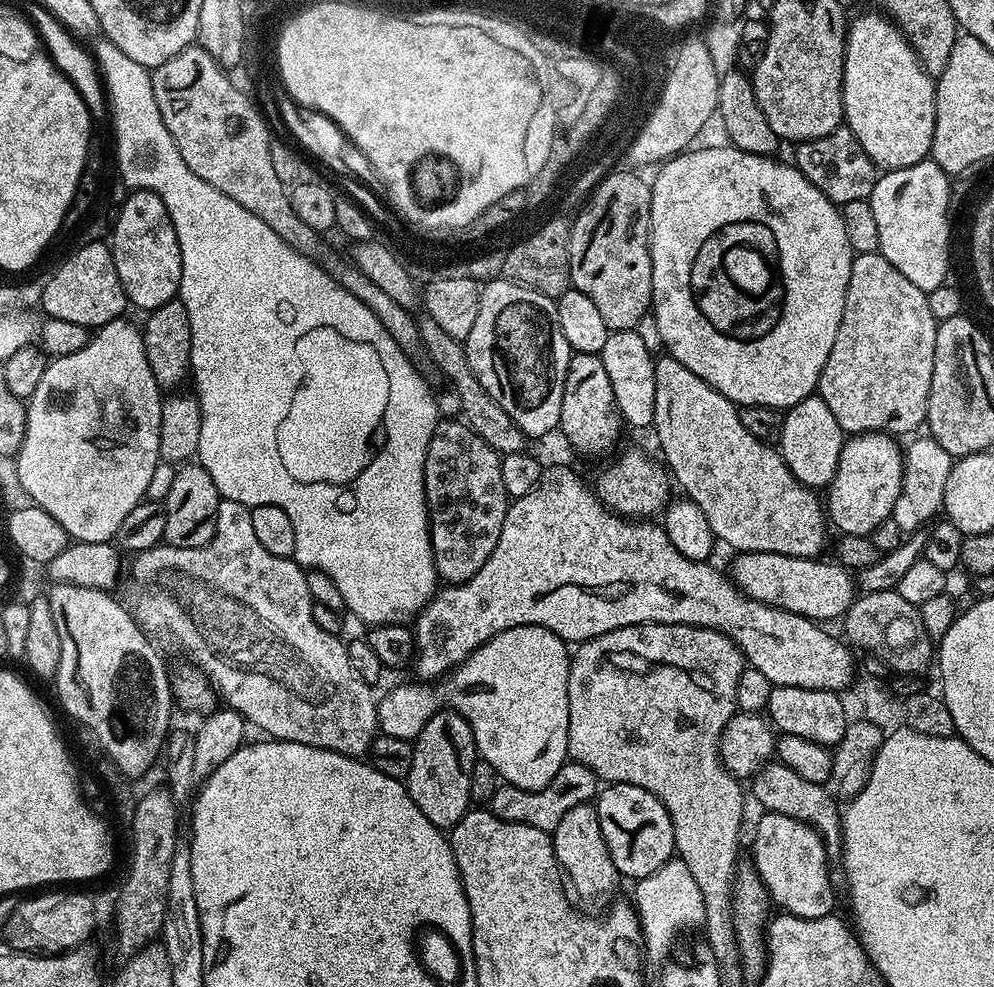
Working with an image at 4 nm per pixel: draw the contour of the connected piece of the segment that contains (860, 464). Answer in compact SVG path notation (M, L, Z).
M883 432L856 434L845 443L834 478L826 489L826 516L837 533L868 536L891 517L904 473L904 454L901 445L896 444L899 443Z

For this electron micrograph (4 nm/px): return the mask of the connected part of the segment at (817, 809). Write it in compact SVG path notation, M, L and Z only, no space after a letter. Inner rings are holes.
M779 762L765 764L755 776L751 777L751 784L751 799L753 796L761 804L761 809L786 814L798 822L812 825L813 830L823 838L829 857L836 858L841 855L842 812L838 807L838 801L828 792L825 785L806 782L806 778L794 774L794 770L790 770L790 766Z

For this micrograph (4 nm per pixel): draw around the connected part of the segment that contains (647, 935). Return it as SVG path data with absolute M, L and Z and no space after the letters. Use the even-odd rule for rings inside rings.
M673 858L662 865L654 874L635 883L633 905L639 914L640 929L643 931L645 957L652 963L667 961L678 934L692 928L699 929L705 920L705 899L698 882L692 877L686 864Z

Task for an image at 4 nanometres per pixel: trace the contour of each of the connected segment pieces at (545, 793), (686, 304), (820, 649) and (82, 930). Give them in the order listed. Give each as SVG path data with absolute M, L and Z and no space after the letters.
M566 762L560 767L558 774L554 774L554 778L550 778L546 786L542 786L542 790L531 792L515 788L513 784L501 783L491 798L490 810L500 820L534 826L551 834L569 810L574 810L574 806L579 804L589 803L597 792L598 781L590 769L575 762Z
M712 146L708 150L694 150L688 153L682 153L674 156L670 160L665 160L659 165L656 180L652 185L652 235L650 237L650 247L652 250L652 306L650 311L656 316L659 333L662 336L662 342L666 349L667 355L673 356L686 370L698 374L702 382L714 386L714 390L722 393L727 400L731 400L737 406L753 404L763 408L774 408L777 410L787 410L793 408L802 398L813 395L817 391L820 383L820 375L826 366L826 358L830 358L830 350L834 347L834 337L838 334L838 326L842 326L842 310L846 306L846 286L850 282L850 270L852 269L853 251L850 246L850 238L846 238L846 224L842 222L840 208L832 203L818 186L814 186L806 177L797 170L791 163L779 164L779 159L770 156L758 156L756 154L746 154L742 150L731 146Z
M556 464L553 468L545 467L540 473L540 481L522 498L512 500L508 506L506 522L502 522L502 534L498 534L498 546L494 546L494 554L486 558L482 570L474 574L465 584L453 584L444 586L433 595L432 599L424 605L419 616L414 620L414 635L416 638L416 655L414 657L414 669L421 681L436 682L447 677L456 665L470 655L474 650L478 650L490 638L494 638L502 630L510 630L514 626L542 626L554 634L558 634L566 642L583 642L590 638L598 638L610 630L625 628L631 624L689 624L699 628L718 628L732 639L739 646L740 652L744 655L745 661L761 674L766 674L770 682L777 688L782 686L798 686L799 688L809 688L810 690L826 690L827 692L839 693L853 683L852 676L852 656L849 645L843 639L835 640L828 632L823 632L821 625L814 620L807 620L804 616L799 616L793 612L787 612L781 608L775 608L769 604L760 604L757 600L751 600L745 596L735 583L727 575L724 576L716 568L711 568L711 563L702 560L691 560L682 558L678 550L670 542L670 538L664 533L663 527L656 522L645 522L640 518L625 518L617 516L615 512L608 511L603 502L596 497L595 491L584 484L576 477L576 472L572 468L567 468L564 464Z
M50 890L19 901L2 927L7 945L13 951L55 954L87 943L96 926L96 906L88 895L76 891L80 890Z

